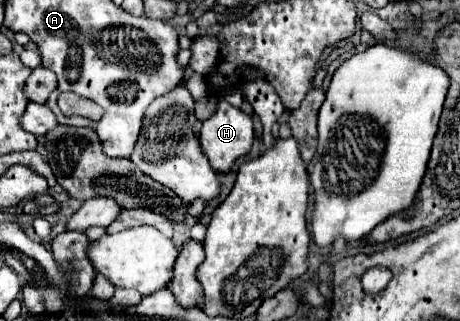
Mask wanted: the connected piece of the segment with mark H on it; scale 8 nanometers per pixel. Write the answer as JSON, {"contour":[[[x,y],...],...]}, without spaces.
{"contour":[[[217,96],[217,110],[211,114],[211,118],[207,118],[201,126],[199,132],[199,140],[203,146],[205,156],[209,158],[213,170],[217,172],[229,172],[233,162],[247,154],[251,150],[251,142],[253,142],[253,118],[249,114],[245,114],[241,108],[231,106],[223,96]]]}

